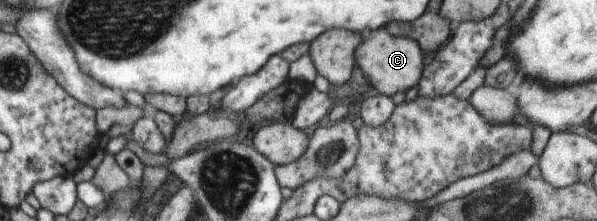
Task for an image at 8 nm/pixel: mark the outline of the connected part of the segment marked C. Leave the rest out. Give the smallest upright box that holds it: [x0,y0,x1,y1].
[355,29,427,97]

